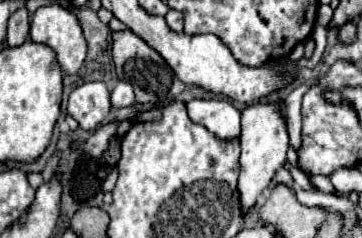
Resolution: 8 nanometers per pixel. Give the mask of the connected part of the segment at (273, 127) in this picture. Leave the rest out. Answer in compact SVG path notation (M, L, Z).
M281 102L277 104L251 104L241 116L241 172L239 172L239 202L241 214L245 216L261 198L261 194L271 184L275 172L285 162L285 152L289 148L289 136L285 128L285 118L281 116Z

